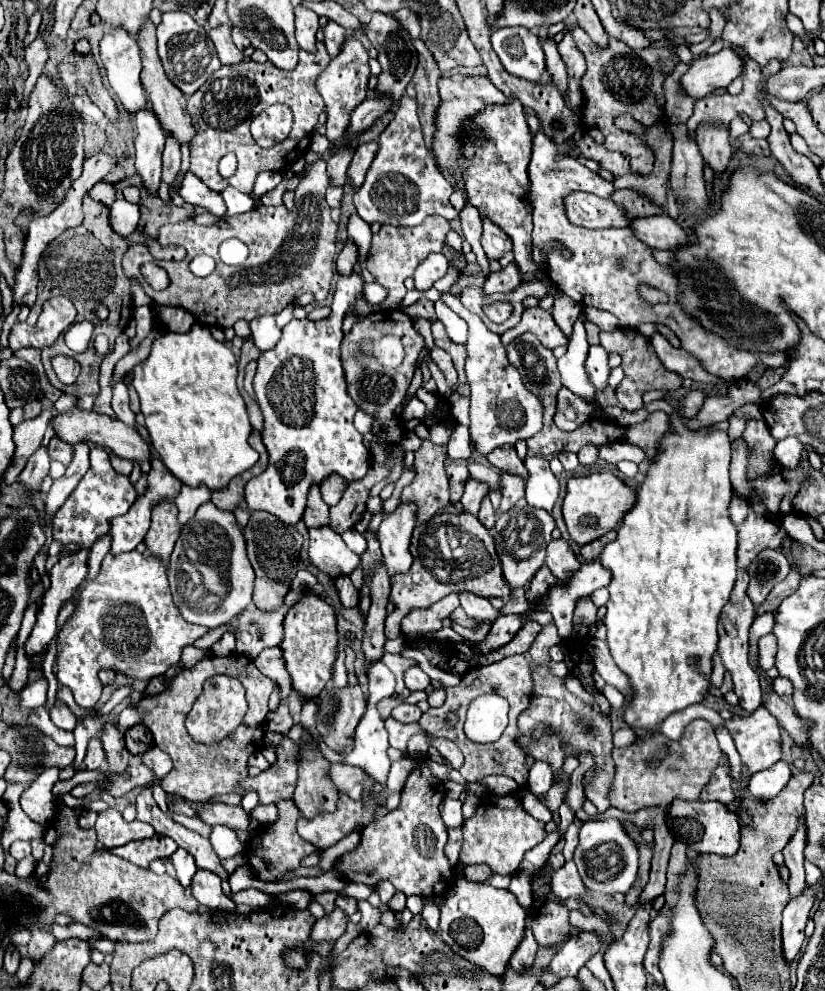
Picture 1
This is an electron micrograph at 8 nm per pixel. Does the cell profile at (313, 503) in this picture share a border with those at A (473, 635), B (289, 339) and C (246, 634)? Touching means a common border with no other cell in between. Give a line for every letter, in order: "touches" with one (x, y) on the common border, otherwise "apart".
A: apart
B: touches (306, 499)
C: apart

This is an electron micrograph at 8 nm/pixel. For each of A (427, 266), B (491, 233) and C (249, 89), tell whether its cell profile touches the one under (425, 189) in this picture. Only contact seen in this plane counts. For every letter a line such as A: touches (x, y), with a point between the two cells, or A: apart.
A: apart
B: apart
C: apart

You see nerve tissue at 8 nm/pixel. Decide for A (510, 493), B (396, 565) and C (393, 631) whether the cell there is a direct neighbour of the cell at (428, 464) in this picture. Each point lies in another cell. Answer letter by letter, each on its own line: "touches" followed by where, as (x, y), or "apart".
A: apart
B: touches (415, 511)
C: touches (431, 517)

